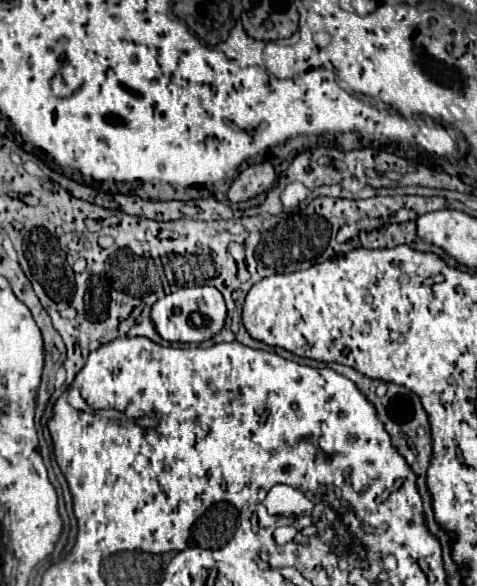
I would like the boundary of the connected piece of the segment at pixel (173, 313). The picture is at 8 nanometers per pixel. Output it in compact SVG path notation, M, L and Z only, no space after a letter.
M211 285L183 287L175 293L165 295L163 299L159 299L151 309L151 317L163 339L181 341L181 343L201 343L201 341L209 341L223 329L225 317L227 317L227 307L225 307L225 301L223 301L223 295L219 293L219 289L215 289Z

